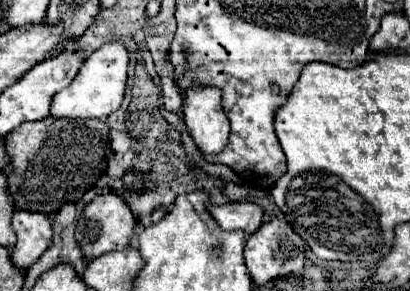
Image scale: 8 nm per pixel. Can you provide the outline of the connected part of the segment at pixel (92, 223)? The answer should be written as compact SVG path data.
M109 192L109 194L101 194L95 196L91 204L87 204L85 212L81 214L79 222L77 222L77 242L85 254L87 260L93 260L101 254L113 252L113 250L125 250L129 246L129 240L133 236L137 228L137 220L133 218L133 212L129 210L129 206L125 206L123 198L117 198L117 194Z

